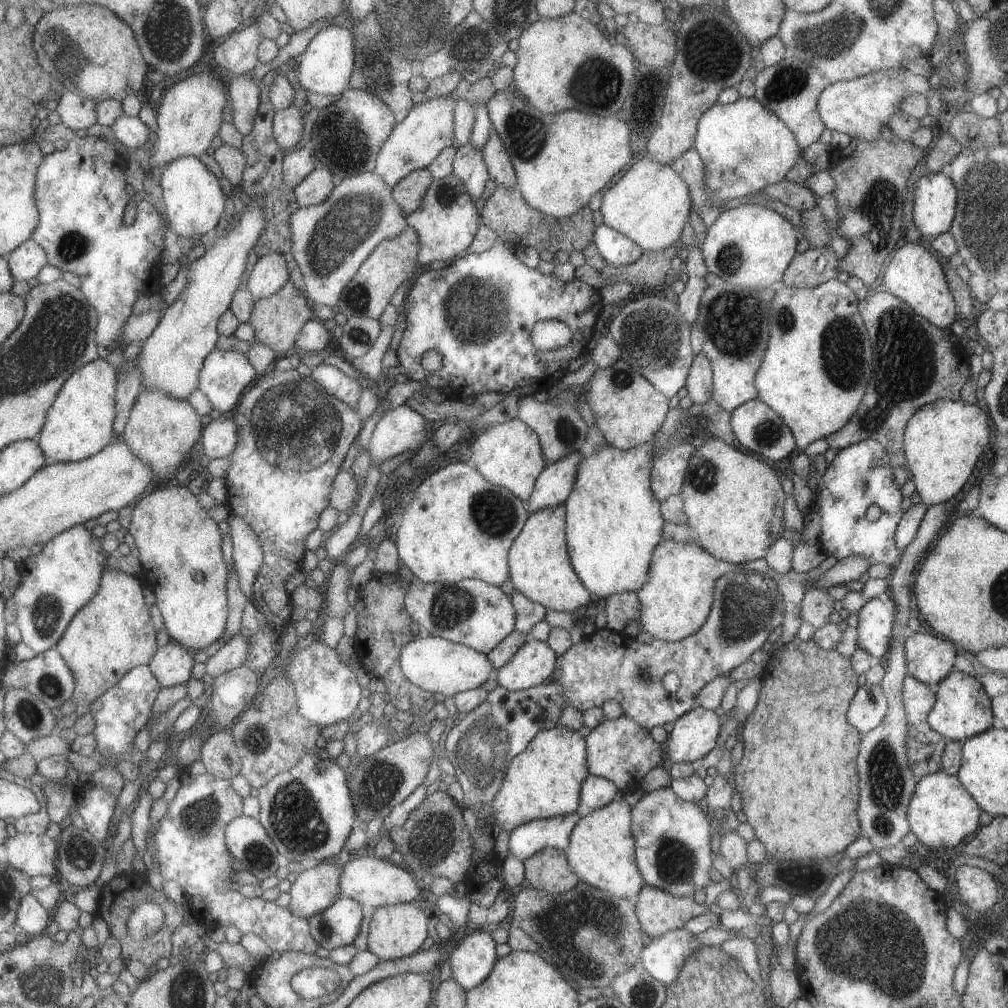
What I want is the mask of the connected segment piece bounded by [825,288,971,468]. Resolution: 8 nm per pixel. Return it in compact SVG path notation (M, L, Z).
M882 288L871 289L865 298L858 300L858 311L867 326L873 344L873 378L869 379L869 388L857 405L851 418L833 434L826 436L828 448L844 449L865 439L876 440L888 450L888 460L892 468L905 468L903 448L904 428L911 415L923 405L934 400L959 399L961 386L970 378L969 355L949 328L937 328L918 315L906 302L893 296Z

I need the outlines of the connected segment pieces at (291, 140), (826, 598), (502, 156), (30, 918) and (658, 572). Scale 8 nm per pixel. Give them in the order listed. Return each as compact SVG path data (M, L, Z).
M294 105L278 110L274 116L274 133L284 149L295 148L305 136L305 113Z
M811 587L804 592L800 603L800 618L811 626L819 628L829 623L829 614L833 611L833 599L827 588Z
M489 128L488 138L482 148L482 157L488 178L503 188L515 188L516 176L512 162L493 128Z
M33 894L25 895L20 902L16 926L27 937L45 934L47 926L53 920L53 912L49 911Z
M662 539L653 549L648 581L635 592L640 602L639 629L651 634L653 639L670 643L692 635L701 628L710 613L715 580L746 568L743 564L713 558L696 542Z

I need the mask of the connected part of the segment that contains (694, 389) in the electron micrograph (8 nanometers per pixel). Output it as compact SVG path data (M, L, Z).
M701 351L692 358L685 386L693 403L701 404L711 397L712 368Z

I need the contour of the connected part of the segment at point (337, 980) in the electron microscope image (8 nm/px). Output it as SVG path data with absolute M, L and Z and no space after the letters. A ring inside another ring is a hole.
M313 967L296 974L292 987L306 999L316 999L333 992L341 984L341 977L323 967Z

